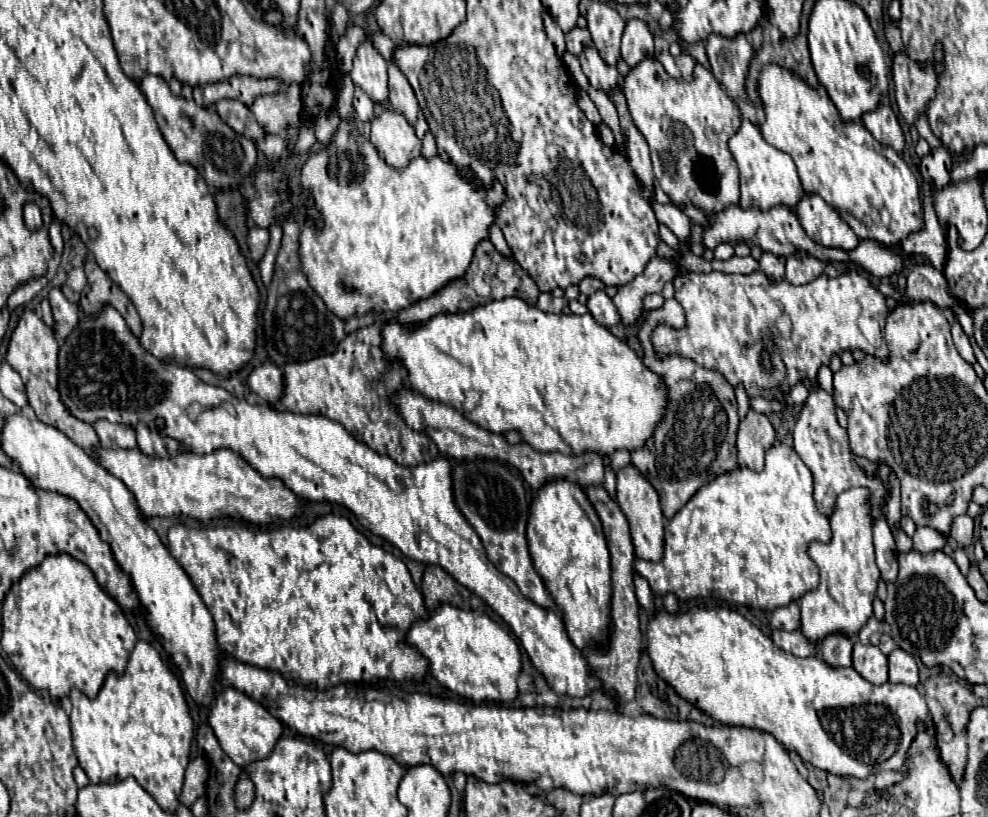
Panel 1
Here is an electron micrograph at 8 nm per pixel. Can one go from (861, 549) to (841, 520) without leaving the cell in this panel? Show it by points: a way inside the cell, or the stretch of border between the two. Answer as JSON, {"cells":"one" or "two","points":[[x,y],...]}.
{"cells":"one","points":[[862,531]]}

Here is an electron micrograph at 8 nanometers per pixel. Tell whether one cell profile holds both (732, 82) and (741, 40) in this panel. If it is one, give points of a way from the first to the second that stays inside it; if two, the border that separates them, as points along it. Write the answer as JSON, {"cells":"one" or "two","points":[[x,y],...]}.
{"cells":"one","points":[[737,79],[738,62]]}

